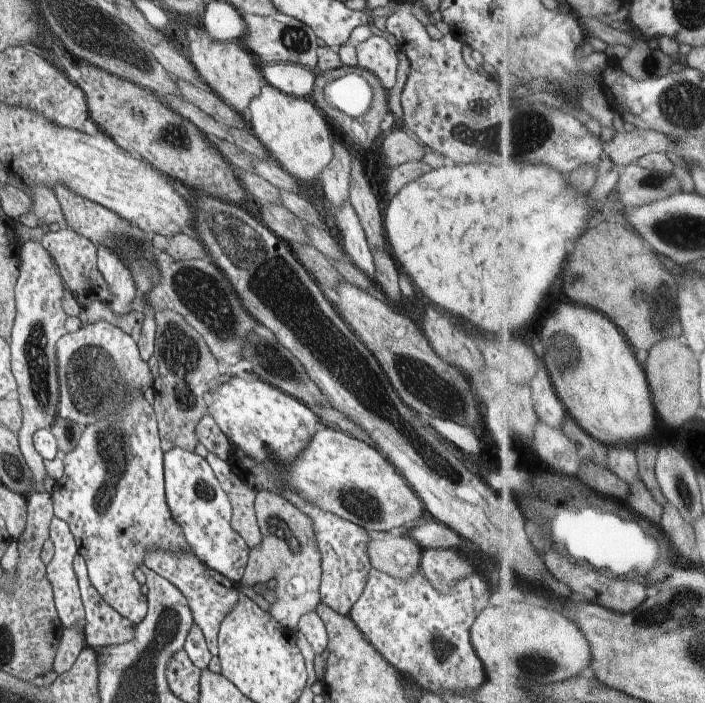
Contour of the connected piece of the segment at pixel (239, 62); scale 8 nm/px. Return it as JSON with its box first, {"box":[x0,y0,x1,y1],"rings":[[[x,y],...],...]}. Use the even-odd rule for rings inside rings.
{"box":[189,24,265,115],"rings":[[[195,24],[190,38],[189,60],[212,91],[218,94],[230,108],[234,108],[239,114],[247,115],[250,100],[258,96],[265,78],[258,66],[254,64],[252,54],[241,42],[214,40],[204,31],[204,28]]]}

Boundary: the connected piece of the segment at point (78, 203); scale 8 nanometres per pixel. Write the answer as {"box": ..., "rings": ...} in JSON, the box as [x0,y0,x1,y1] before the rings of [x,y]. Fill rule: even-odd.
{"box":[54,184,160,300],"rings":[[[56,184],[54,190],[68,227],[74,232],[78,232],[80,236],[86,236],[90,242],[96,245],[96,248],[98,245],[106,246],[112,252],[118,252],[118,258],[126,264],[126,268],[130,268],[130,274],[134,276],[134,284],[137,288],[136,298],[141,295],[146,300],[148,292],[153,290],[154,284],[158,284],[158,280],[160,280],[160,272],[158,272],[158,266],[156,266],[156,256],[159,252],[152,244],[153,235],[120,218],[105,206],[92,202],[84,196],[74,194],[70,188],[66,188],[66,184]]]}

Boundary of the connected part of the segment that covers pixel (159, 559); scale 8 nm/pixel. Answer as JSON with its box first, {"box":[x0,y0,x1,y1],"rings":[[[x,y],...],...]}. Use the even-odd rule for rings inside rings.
{"box":[146,550,240,656],"rings":[[[154,550],[146,552],[146,565],[151,571],[168,579],[188,600],[190,612],[192,612],[193,622],[202,630],[206,644],[213,656],[217,656],[218,650],[218,633],[221,622],[224,617],[232,611],[234,604],[238,603],[240,591],[237,584],[232,584],[226,576],[212,570],[205,565],[197,556],[180,552],[172,554],[166,550]]]}

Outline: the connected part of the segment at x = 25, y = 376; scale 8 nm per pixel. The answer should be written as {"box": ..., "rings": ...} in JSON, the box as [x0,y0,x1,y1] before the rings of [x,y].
{"box":[9,241,68,494],"rings":[[[28,241],[19,251],[19,277],[16,283],[16,318],[9,338],[11,366],[17,380],[17,396],[22,406],[22,426],[17,434],[20,450],[32,475],[32,490],[29,494],[44,492],[44,480],[48,472],[44,459],[33,445],[33,434],[38,429],[52,426],[58,412],[60,390],[58,386],[58,358],[56,343],[68,334],[65,323],[68,315],[62,308],[66,284],[62,280],[56,262],[40,241]]]}

